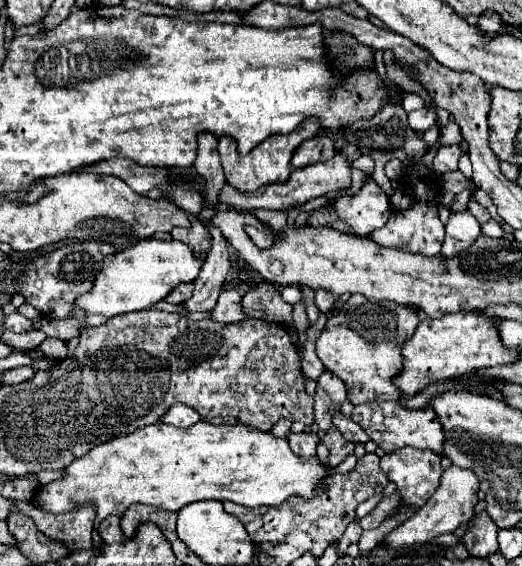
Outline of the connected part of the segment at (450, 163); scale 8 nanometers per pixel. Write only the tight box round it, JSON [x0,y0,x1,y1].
[433,145,461,173]

